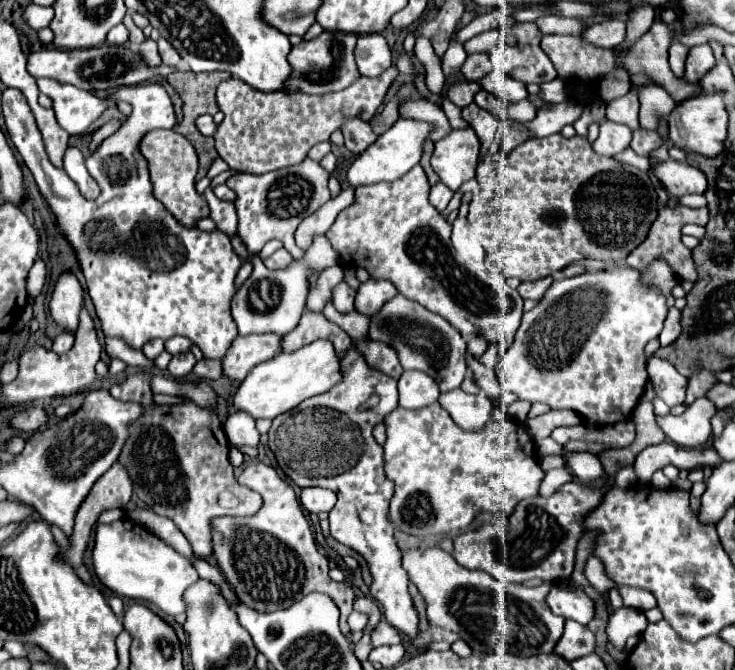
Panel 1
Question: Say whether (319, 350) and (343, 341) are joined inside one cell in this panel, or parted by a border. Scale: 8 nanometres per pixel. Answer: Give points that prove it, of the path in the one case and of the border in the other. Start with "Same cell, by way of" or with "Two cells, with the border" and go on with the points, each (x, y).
Two cells, with the border (281, 351), (297, 351), (300, 347), (309, 345), (318, 339), (327, 339), (334, 344), (336, 353), (342, 357)

